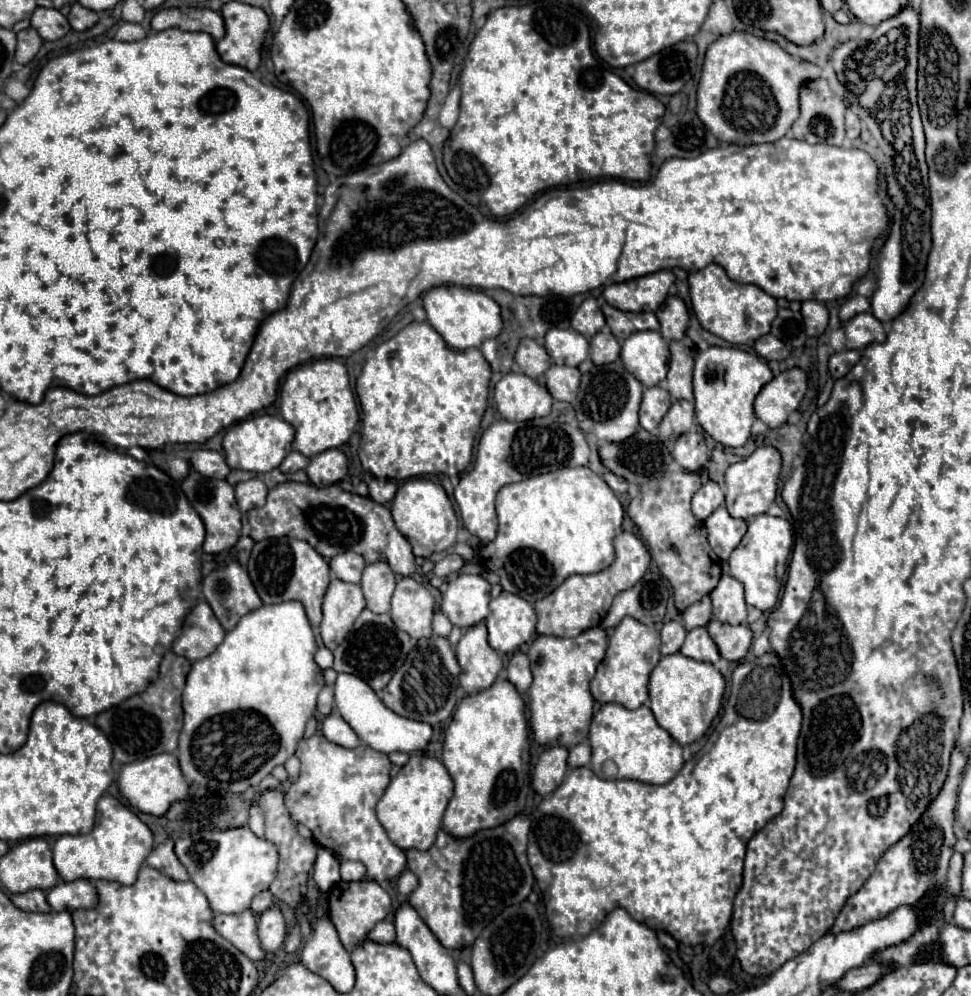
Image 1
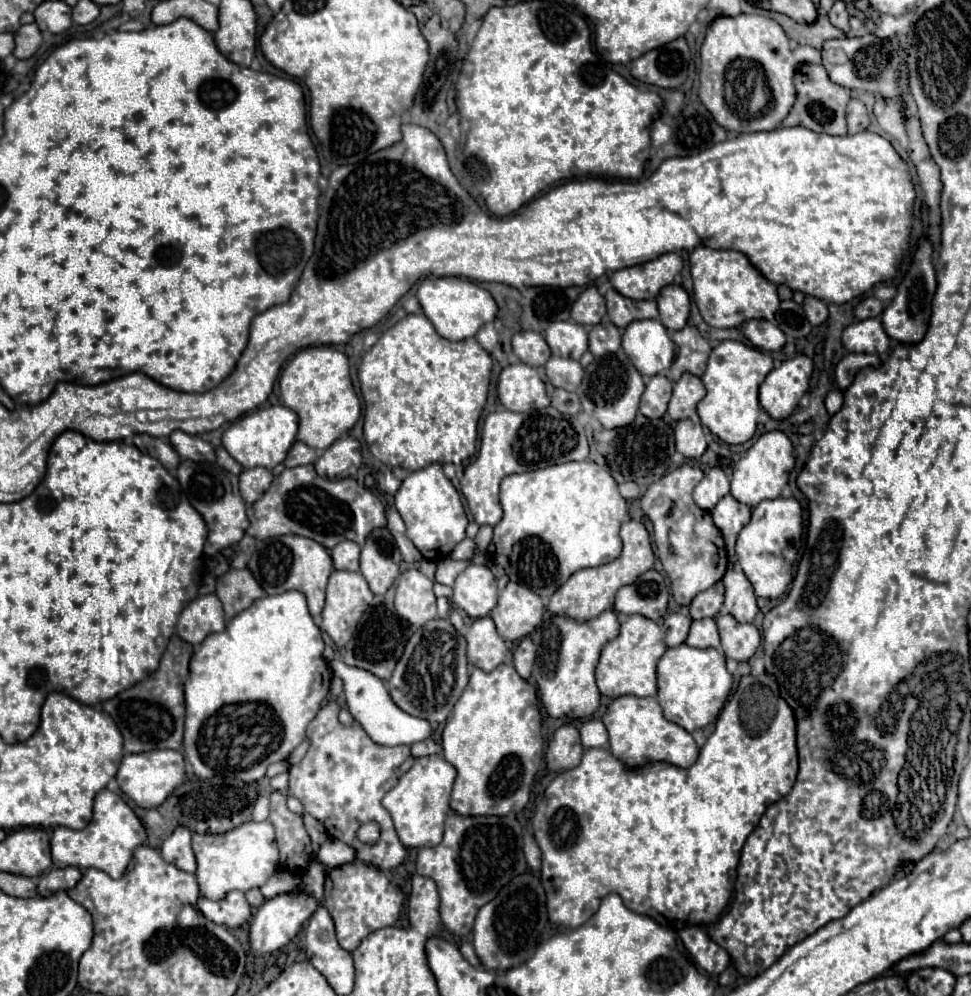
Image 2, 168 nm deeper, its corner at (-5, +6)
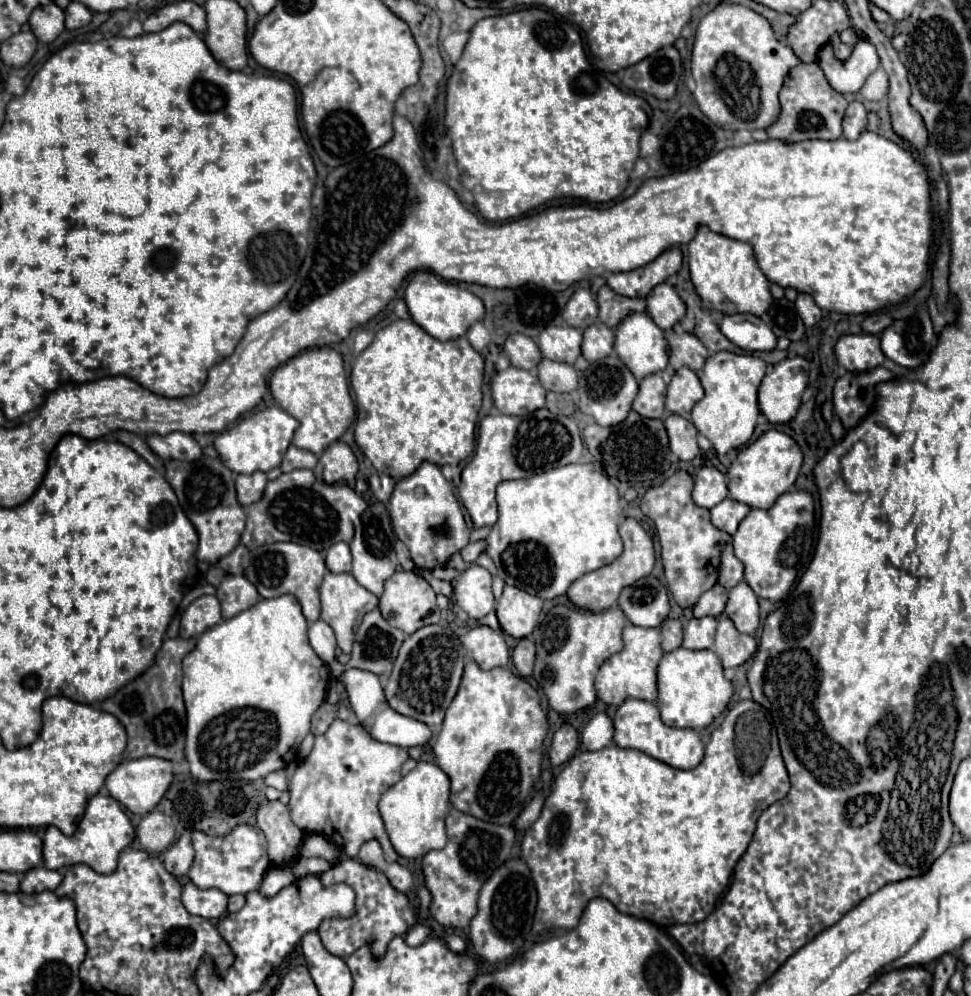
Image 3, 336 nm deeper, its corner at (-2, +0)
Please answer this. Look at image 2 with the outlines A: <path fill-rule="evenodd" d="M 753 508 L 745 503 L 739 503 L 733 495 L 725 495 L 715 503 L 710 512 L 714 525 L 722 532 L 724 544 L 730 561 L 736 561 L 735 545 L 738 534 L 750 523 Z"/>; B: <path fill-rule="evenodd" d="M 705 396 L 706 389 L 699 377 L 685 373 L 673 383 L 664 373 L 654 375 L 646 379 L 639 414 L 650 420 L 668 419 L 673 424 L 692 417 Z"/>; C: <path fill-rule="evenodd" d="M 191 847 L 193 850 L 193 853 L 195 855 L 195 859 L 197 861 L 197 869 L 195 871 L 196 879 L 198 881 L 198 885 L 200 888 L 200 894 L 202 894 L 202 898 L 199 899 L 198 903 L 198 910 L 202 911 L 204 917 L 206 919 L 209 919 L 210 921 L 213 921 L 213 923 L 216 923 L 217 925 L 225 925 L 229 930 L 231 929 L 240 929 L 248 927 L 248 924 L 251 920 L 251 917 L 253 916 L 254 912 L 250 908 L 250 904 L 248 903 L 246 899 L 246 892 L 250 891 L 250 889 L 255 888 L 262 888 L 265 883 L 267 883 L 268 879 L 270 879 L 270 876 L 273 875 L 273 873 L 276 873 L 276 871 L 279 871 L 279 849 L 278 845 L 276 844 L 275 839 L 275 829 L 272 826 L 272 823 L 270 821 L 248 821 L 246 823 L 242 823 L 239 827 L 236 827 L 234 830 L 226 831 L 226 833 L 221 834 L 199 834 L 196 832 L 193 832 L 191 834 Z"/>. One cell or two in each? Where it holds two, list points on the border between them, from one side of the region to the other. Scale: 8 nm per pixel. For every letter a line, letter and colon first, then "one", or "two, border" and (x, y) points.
A: one
B: two, border (674, 383), (667, 402), (666, 418)
C: two, border (244, 894), (239, 890), (234, 890), (217, 900), (203, 896)

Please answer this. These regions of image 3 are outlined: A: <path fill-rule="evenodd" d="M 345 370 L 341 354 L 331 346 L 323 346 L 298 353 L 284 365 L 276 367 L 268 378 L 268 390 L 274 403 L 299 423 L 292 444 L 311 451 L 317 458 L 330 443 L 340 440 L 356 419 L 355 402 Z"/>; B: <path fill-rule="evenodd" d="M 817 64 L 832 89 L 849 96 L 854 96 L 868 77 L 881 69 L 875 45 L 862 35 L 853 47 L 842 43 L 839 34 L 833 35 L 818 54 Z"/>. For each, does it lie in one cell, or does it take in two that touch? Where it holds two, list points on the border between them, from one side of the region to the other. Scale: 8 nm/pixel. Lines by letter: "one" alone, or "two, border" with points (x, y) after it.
A: one
B: two, border (830, 43), (833, 54), (841, 61), (850, 55), (852, 47)

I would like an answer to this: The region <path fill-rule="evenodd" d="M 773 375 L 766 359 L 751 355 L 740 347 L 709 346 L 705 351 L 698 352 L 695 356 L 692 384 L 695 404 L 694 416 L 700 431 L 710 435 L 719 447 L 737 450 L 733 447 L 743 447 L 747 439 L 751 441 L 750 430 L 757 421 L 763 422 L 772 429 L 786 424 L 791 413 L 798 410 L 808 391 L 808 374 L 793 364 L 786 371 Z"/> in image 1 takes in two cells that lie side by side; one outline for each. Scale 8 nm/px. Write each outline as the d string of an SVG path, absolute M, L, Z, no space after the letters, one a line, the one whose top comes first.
M711 347L695 356L693 390L695 418L700 431L710 435L719 447L737 450L750 440L750 430L757 422L754 402L763 386L773 379L768 361L745 352L740 347Z
M794 364L775 375L755 398L754 411L757 421L772 429L786 424L791 413L798 410L808 391L807 381L806 371Z

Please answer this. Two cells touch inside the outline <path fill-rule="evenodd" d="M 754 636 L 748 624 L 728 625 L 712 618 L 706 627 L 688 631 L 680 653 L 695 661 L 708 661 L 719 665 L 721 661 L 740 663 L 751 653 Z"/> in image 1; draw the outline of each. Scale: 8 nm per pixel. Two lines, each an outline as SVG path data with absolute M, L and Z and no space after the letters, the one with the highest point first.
M713 617L706 628L718 647L721 661L724 662L727 659L737 664L749 657L754 636L747 623L728 625Z
M696 627L688 631L680 653L695 661L708 661L716 665L721 663L718 647L711 639L706 627Z

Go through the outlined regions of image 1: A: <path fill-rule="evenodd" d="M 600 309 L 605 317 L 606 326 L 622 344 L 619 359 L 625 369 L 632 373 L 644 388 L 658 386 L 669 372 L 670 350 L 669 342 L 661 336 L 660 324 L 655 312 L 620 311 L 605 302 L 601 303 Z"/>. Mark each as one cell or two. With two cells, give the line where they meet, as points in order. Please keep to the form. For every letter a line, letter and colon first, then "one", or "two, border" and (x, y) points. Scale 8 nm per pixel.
A: two, border (659, 330), (637, 330), (632, 332), (621, 343)

